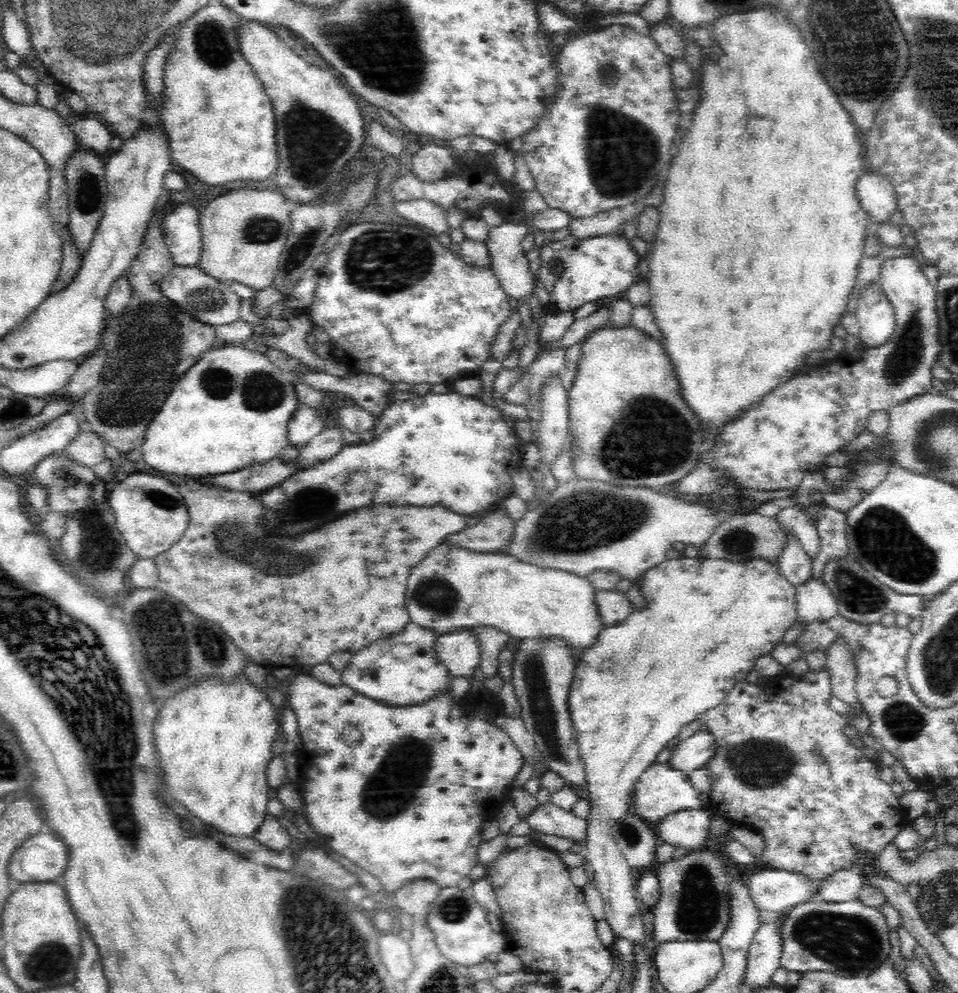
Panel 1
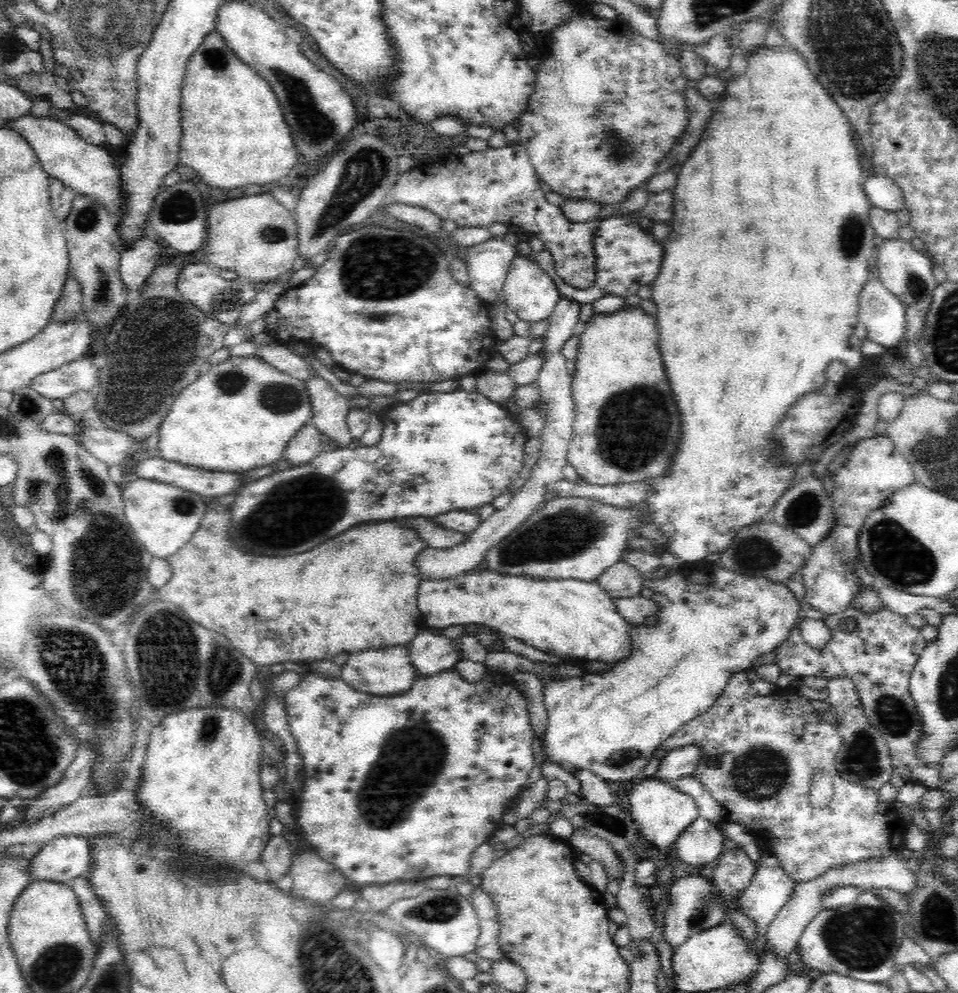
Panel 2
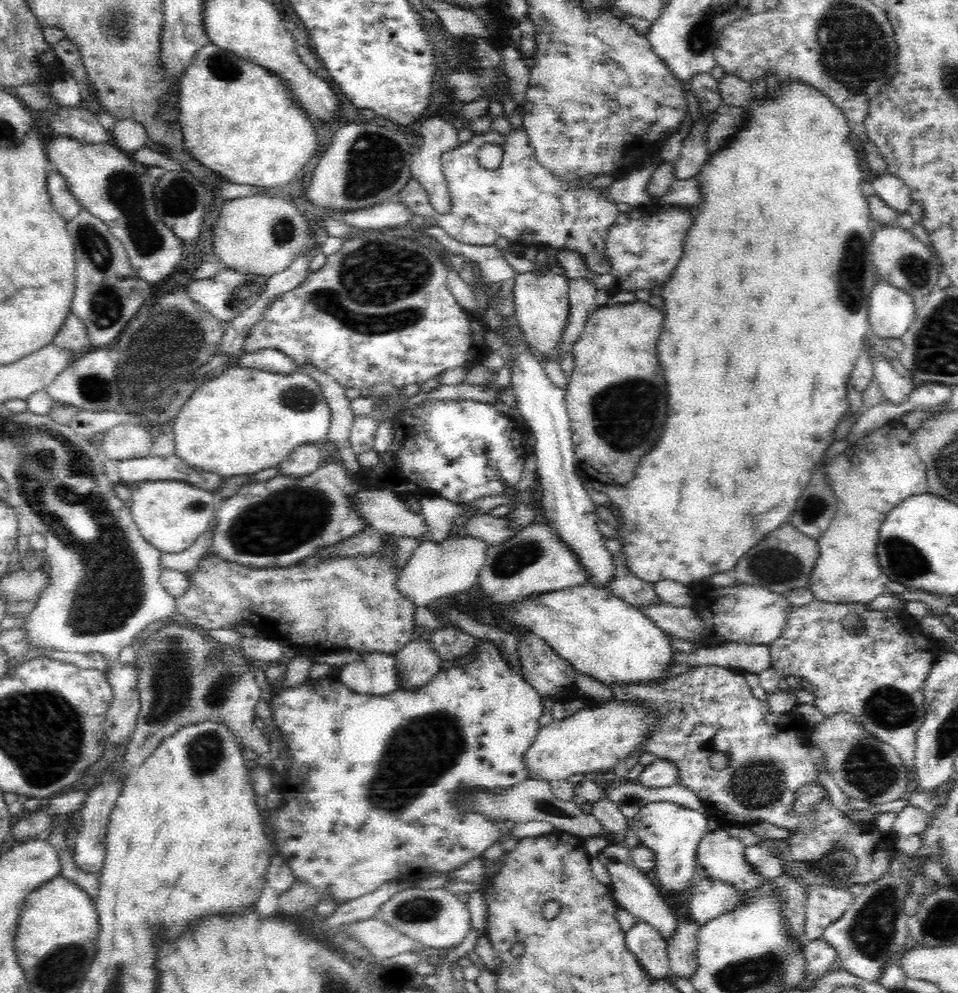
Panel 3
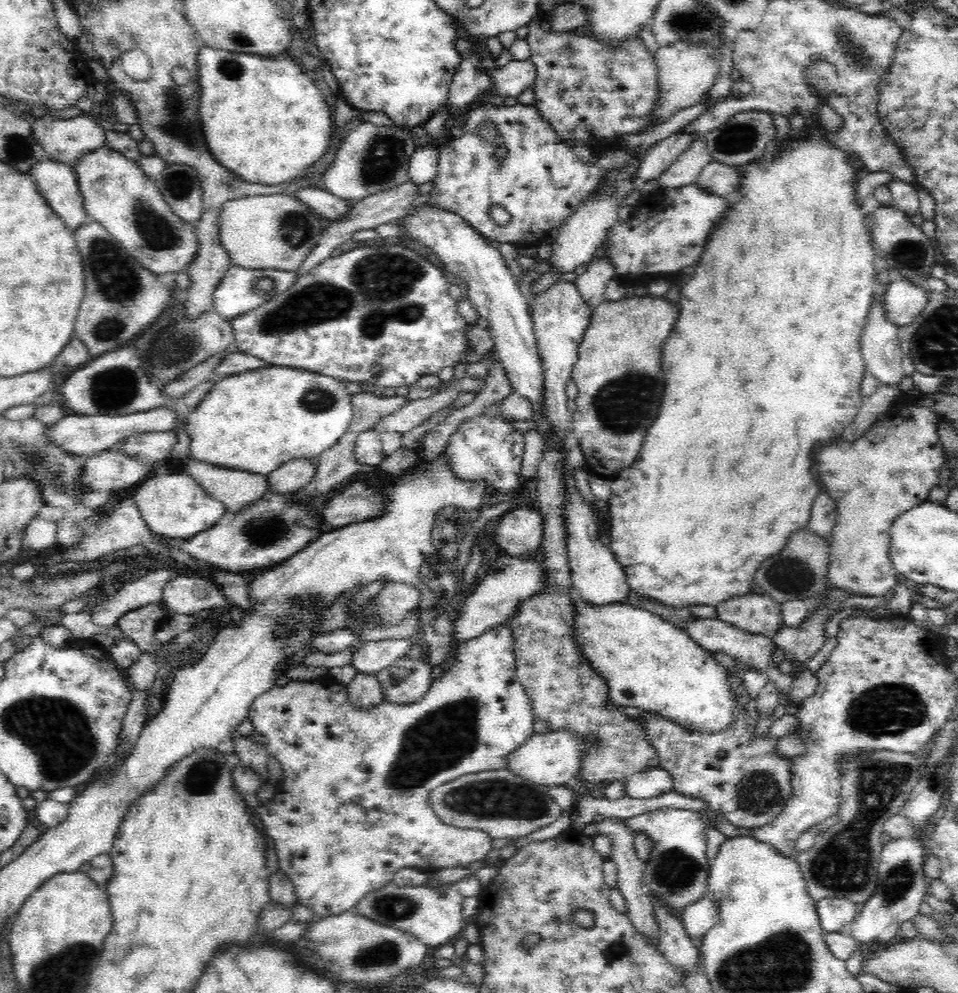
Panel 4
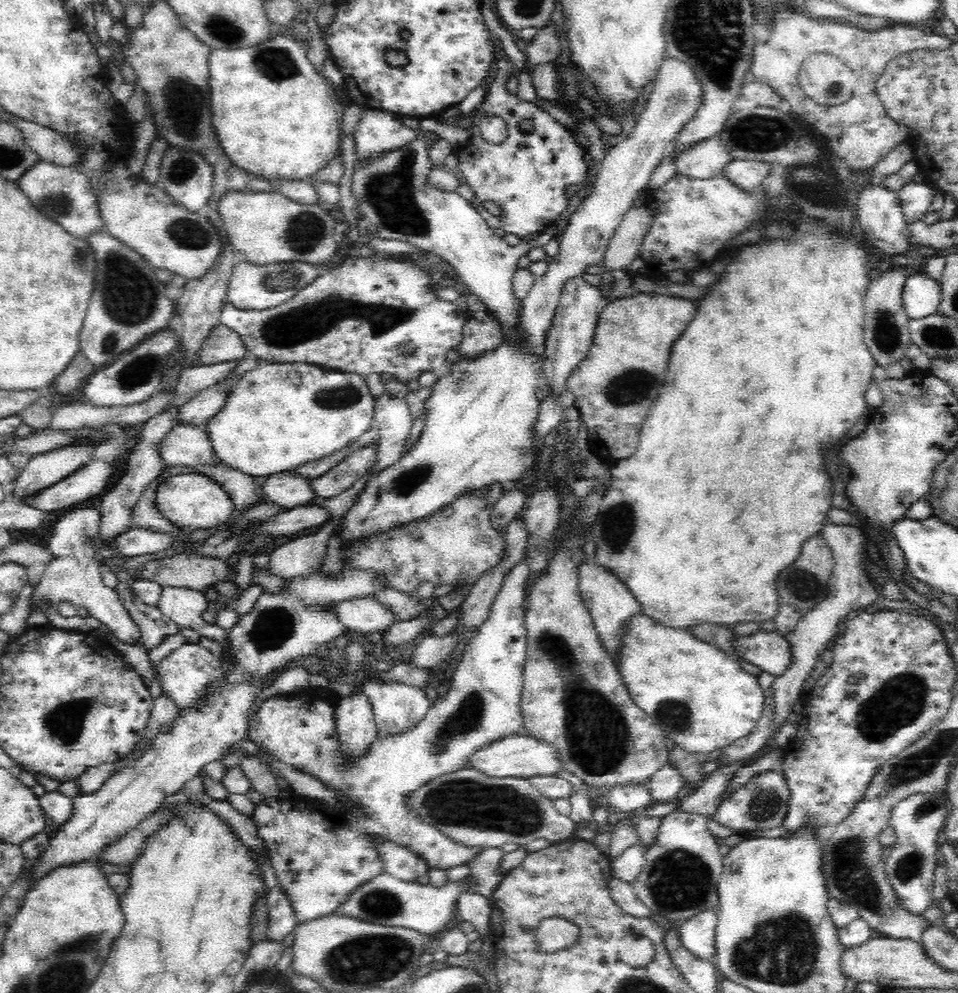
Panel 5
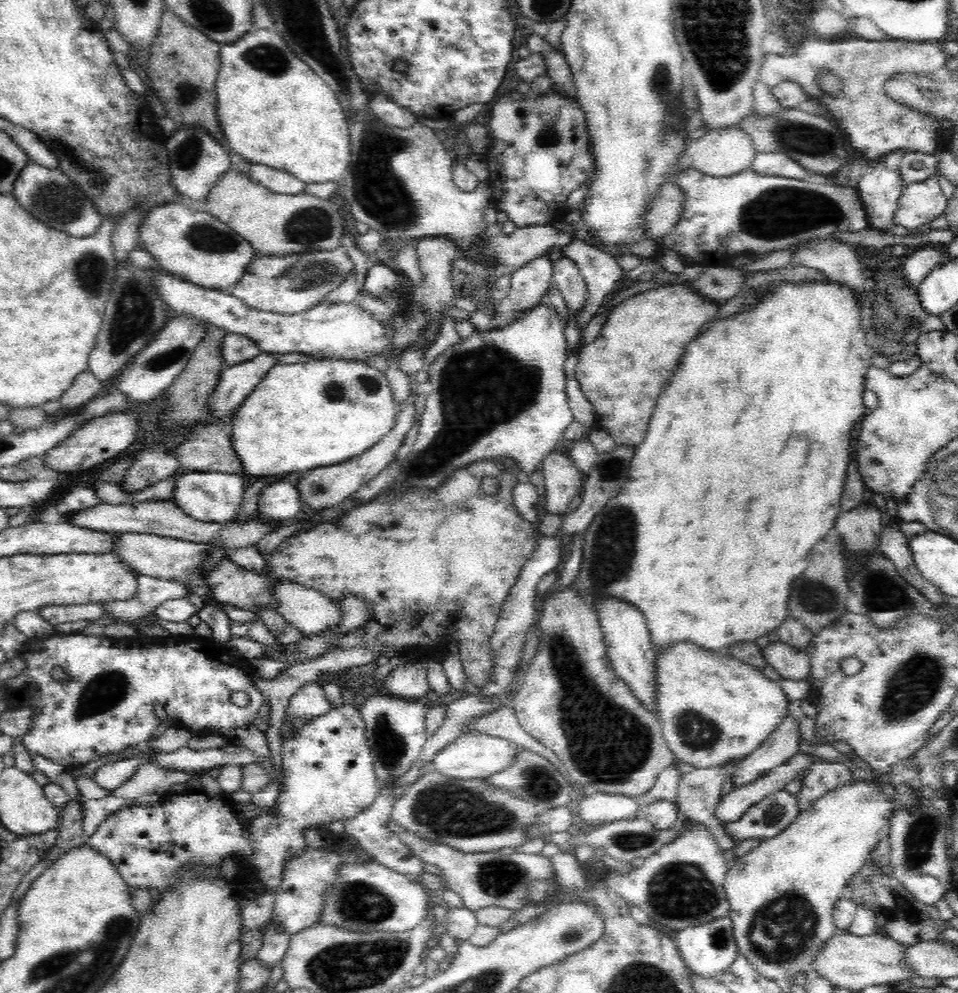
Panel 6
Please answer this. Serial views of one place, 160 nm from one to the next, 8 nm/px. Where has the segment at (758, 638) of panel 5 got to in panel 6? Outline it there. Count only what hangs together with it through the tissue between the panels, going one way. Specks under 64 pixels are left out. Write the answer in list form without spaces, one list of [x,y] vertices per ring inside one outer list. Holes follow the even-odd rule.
[[[782,641],[762,648],[762,655],[784,679],[804,680],[810,674],[809,657],[804,650],[796,649]]]

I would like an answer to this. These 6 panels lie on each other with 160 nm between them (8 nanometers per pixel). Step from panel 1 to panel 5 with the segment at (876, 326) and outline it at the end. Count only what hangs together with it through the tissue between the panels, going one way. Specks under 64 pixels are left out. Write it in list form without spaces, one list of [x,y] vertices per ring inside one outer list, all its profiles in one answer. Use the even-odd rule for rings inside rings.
[[[914,273],[908,277],[902,288],[902,303],[909,319],[926,318],[937,314],[942,302],[942,287],[938,279],[923,274]]]

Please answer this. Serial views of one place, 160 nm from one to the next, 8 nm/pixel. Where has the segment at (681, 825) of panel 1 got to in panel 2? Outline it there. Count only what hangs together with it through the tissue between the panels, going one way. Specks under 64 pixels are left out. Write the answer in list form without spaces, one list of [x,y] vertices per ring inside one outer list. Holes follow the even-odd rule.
[[[698,816],[676,840],[674,844],[678,858],[692,864],[704,867],[714,860],[720,859],[724,849],[724,835],[719,825]]]

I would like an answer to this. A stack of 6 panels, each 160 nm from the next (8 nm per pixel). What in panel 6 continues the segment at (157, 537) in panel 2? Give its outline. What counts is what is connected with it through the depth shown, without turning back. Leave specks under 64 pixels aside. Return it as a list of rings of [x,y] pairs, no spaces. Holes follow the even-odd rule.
[[[212,471],[184,472],[173,491],[174,503],[189,517],[202,522],[229,522],[236,516],[246,491],[244,478],[236,474]]]

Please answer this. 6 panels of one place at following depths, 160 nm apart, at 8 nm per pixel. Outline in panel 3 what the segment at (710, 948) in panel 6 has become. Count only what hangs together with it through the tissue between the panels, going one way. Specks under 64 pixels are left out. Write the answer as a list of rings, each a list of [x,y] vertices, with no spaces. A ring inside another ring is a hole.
[[[705,878],[692,889],[692,898],[688,904],[688,915],[700,925],[719,918],[724,912],[738,908],[748,897],[735,886],[721,880]]]

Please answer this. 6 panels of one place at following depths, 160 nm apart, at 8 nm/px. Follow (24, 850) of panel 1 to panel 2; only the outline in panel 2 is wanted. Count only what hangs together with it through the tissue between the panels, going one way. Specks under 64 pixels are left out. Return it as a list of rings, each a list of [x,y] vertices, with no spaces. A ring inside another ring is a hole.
[[[66,834],[58,836],[50,842],[43,843],[43,849],[30,863],[30,878],[36,881],[70,882],[73,878],[86,876],[92,864],[92,849],[90,841],[84,835]]]

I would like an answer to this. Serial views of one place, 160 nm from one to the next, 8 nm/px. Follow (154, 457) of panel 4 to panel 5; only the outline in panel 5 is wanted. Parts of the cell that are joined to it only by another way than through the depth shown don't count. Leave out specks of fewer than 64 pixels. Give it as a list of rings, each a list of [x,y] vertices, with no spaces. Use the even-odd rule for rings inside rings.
[[[179,424],[164,438],[159,454],[167,466],[214,467],[222,464],[216,457],[206,426]]]

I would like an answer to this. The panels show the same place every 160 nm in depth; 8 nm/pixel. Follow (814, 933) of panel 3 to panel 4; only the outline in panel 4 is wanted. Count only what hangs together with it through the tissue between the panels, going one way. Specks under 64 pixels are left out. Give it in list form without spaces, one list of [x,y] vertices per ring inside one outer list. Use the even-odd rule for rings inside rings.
[[[828,898],[817,902],[818,917],[824,933],[844,931],[858,910],[859,906],[846,898]]]

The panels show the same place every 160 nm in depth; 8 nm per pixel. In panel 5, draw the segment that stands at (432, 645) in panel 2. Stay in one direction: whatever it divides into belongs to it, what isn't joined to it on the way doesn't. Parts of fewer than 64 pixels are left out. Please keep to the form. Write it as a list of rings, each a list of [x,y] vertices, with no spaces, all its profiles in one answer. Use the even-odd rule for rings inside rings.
[[[364,676],[361,689],[372,705],[373,721],[376,723],[377,732],[384,736],[400,736],[408,728],[414,728],[426,716],[431,706],[424,688],[405,682],[398,684],[397,682],[386,682],[381,678],[370,680]]]

